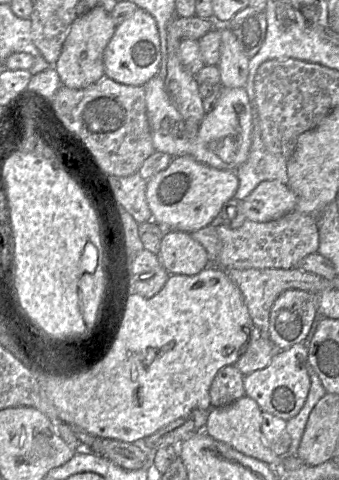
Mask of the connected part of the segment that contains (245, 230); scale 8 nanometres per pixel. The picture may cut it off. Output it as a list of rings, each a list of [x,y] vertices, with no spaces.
[[[297,210],[268,222],[245,220],[236,229],[230,229],[222,223],[216,227],[216,231],[221,240],[221,250],[212,265],[223,269],[291,269],[295,268],[299,261],[308,254],[317,252],[319,246],[319,232],[315,216]]]

